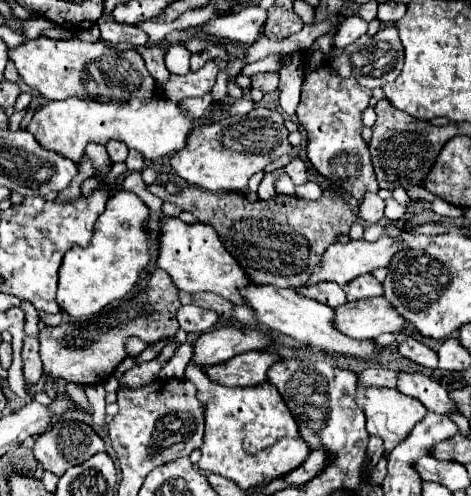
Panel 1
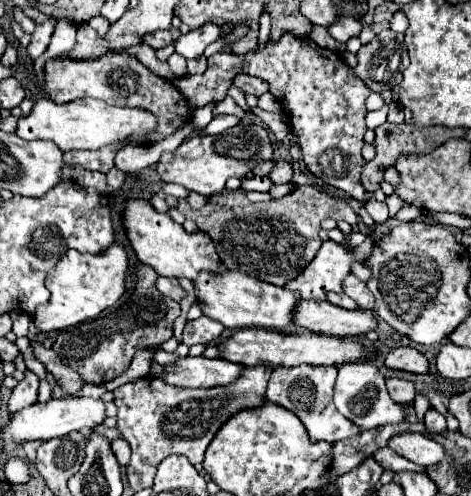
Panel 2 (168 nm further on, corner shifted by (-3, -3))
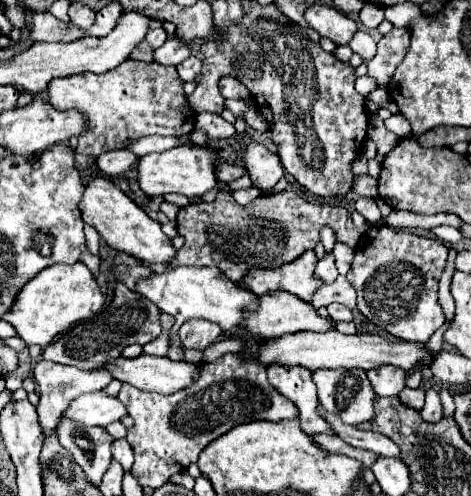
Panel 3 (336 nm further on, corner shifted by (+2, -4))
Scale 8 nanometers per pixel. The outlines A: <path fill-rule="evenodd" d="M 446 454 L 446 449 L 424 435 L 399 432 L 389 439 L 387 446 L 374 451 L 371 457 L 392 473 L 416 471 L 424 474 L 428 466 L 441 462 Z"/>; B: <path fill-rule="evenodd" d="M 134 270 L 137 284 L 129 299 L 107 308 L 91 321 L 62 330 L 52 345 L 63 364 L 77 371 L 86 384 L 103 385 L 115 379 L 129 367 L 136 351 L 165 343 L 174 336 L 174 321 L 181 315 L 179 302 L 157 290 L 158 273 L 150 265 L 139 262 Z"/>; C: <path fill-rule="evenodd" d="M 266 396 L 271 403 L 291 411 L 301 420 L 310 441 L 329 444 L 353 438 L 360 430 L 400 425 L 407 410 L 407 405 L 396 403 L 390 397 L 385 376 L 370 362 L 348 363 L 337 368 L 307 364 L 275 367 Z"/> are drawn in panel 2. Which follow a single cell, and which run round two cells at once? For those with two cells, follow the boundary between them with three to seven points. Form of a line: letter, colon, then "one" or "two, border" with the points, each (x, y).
A: two, border (385, 446), (390, 447), (412, 462), (426, 467)
B: one
C: two, border (337, 368), (332, 401), (334, 406), (360, 429)

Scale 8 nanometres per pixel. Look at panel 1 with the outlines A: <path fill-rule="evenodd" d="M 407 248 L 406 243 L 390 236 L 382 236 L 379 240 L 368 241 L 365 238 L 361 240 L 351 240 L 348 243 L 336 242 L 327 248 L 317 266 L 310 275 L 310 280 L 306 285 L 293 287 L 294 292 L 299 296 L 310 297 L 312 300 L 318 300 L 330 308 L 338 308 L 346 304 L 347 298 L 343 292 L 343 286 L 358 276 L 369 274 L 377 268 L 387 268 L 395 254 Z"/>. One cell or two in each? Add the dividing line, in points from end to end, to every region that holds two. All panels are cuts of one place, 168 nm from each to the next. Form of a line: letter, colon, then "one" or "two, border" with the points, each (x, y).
A: two, border (306, 285), (321, 281), (333, 281), (342, 287)

